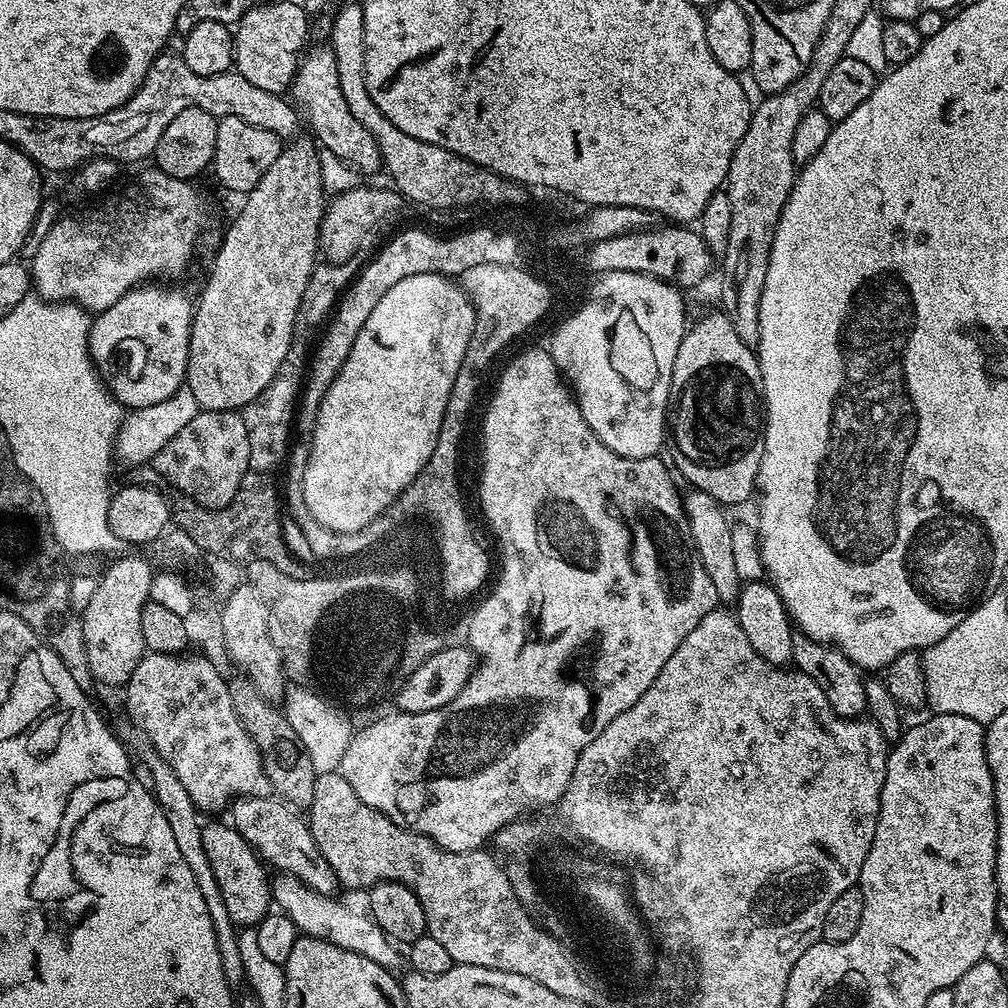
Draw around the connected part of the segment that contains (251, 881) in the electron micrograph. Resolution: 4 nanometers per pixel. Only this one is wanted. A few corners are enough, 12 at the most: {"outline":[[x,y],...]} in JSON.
{"outline":[[231,823],[202,846],[229,918],[259,925],[274,901],[256,849]]}

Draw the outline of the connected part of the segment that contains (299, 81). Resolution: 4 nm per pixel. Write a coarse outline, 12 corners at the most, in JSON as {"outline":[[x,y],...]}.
{"outline":[[335,54],[303,57],[295,92],[311,135],[360,174],[381,171],[380,148],[350,114]]}

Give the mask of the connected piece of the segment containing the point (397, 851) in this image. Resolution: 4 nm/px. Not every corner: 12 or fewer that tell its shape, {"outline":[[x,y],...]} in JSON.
{"outline":[[317,775],[310,840],[343,887],[398,880],[453,964],[571,1000],[580,980],[499,859],[448,852]]}

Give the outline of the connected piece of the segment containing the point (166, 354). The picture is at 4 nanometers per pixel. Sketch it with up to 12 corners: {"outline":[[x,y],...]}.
{"outline":[[137,286],[88,354],[127,409],[185,387],[194,300]]}

